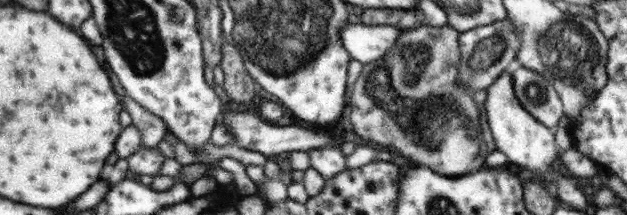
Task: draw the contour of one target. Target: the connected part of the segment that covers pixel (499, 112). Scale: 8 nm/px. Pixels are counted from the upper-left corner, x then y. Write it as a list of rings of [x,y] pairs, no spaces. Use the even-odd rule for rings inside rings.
[[[504,71],[487,89],[487,109],[489,129],[495,141],[496,149],[505,153],[507,162],[514,163],[521,169],[528,169],[537,175],[551,171],[552,163],[558,159],[558,147],[555,143],[555,130],[539,123],[519,103],[513,89],[512,75]]]

